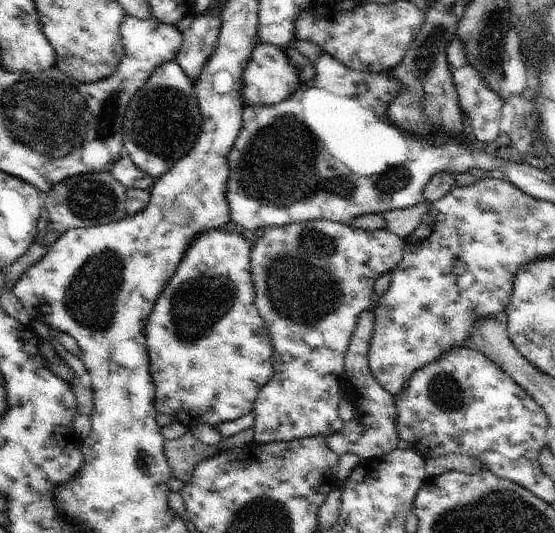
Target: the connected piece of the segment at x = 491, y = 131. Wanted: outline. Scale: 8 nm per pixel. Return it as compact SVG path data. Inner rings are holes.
M455 36L448 44L447 48L448 66L452 72L454 88L461 110L468 116L470 126L472 126L472 134L476 139L482 142L492 142L501 135L502 123L502 107L503 102L498 98L498 94L494 90L488 88L488 84L484 82L484 78L474 70L474 66L470 66L470 62L466 60L466 48L464 42Z

